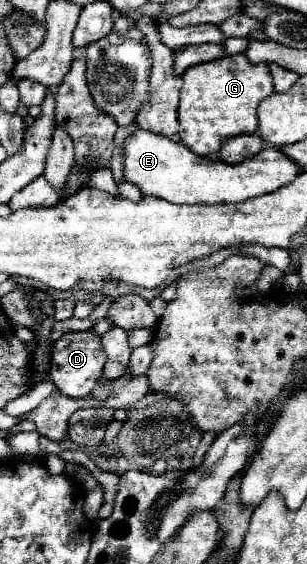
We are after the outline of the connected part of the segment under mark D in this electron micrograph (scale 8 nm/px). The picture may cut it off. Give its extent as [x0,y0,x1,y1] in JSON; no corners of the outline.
[50,331,106,399]

